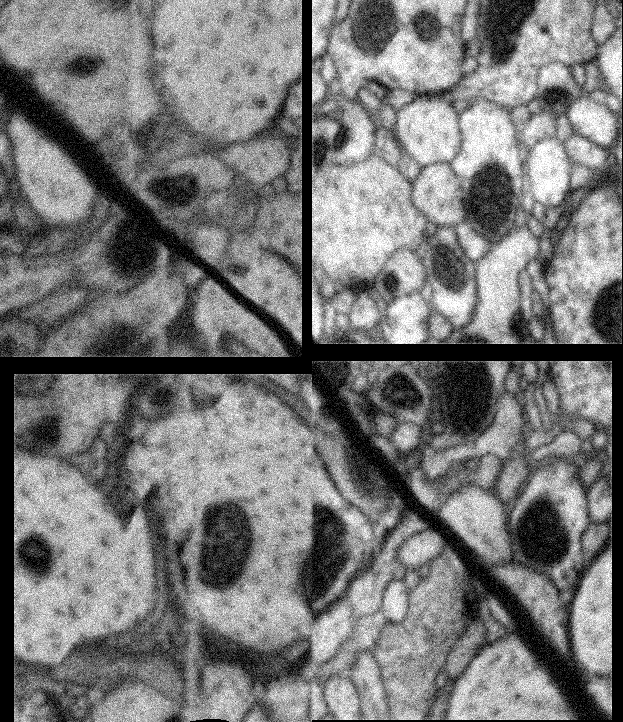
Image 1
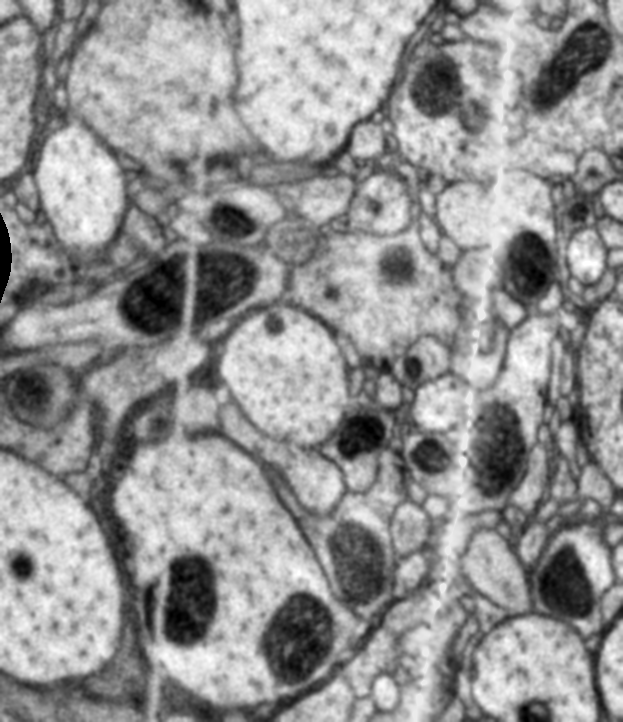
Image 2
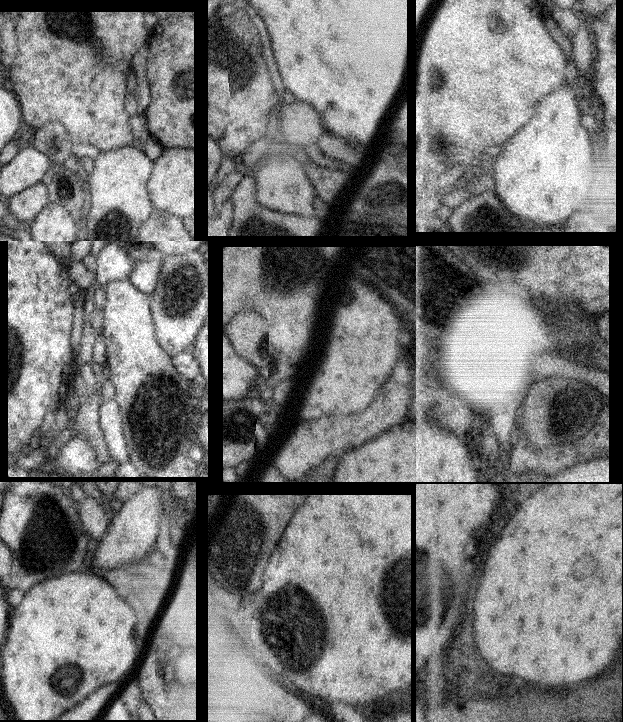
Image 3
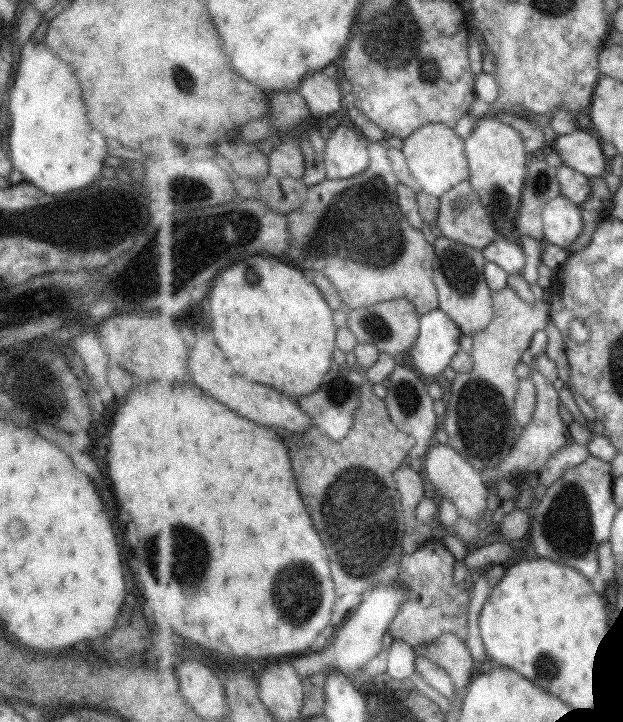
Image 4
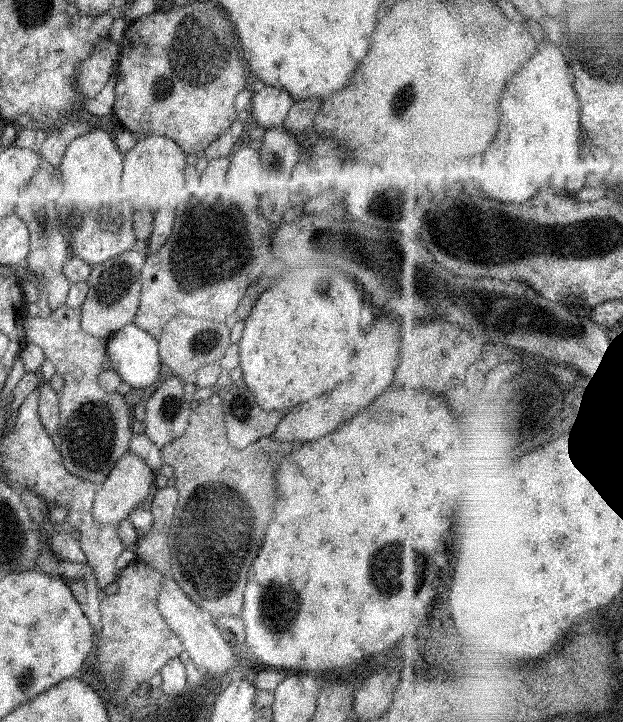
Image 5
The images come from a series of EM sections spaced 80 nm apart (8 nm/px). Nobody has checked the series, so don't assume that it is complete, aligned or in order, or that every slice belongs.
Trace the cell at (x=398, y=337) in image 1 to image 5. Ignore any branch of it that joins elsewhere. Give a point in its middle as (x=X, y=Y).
(x=132, y=356)

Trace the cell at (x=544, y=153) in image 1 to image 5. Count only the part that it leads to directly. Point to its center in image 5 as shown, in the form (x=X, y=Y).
(x=8, y=245)

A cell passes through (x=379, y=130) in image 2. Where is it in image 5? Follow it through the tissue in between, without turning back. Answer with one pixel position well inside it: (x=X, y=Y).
(x=269, y=107)

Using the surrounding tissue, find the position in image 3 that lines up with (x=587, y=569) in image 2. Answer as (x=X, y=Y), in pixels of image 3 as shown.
(x=29, y=527)

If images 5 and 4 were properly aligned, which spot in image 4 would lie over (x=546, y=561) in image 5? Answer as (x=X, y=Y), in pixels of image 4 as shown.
(x=27, y=545)

